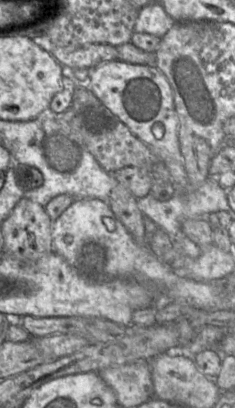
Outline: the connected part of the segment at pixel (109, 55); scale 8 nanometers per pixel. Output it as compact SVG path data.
M91 44L80 48L52 46L52 56L71 69L93 69L101 64L117 60L117 47L108 44Z

